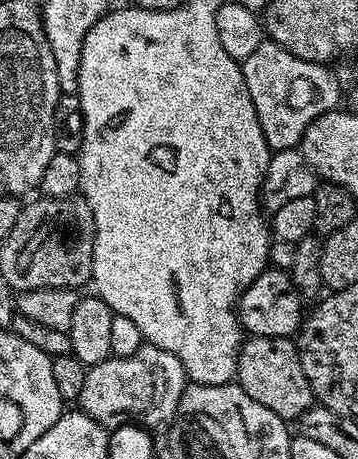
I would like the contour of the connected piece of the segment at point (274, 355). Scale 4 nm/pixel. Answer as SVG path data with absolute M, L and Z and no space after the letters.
M255 335L246 338L241 344L241 352L237 358L236 386L247 393L247 397L259 401L259 405L267 405L271 413L275 413L280 419L296 421L303 413L307 413L315 405L313 390L307 381L307 373L303 373L303 365L299 361L296 342L289 337L263 337Z

